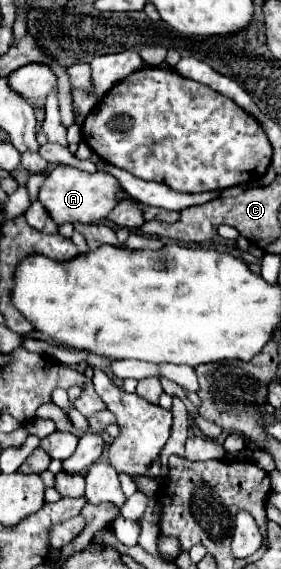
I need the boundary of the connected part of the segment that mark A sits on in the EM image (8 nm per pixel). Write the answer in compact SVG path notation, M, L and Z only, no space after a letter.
M57 166L47 174L47 178L39 190L37 200L43 204L43 208L47 210L47 214L51 216L51 220L57 226L61 226L65 222L69 222L69 224L75 224L75 222L93 224L93 222L103 220L115 208L117 200L113 200L113 196L117 194L117 188L121 188L121 186L111 174L105 174L105 172L87 174L79 168Z

